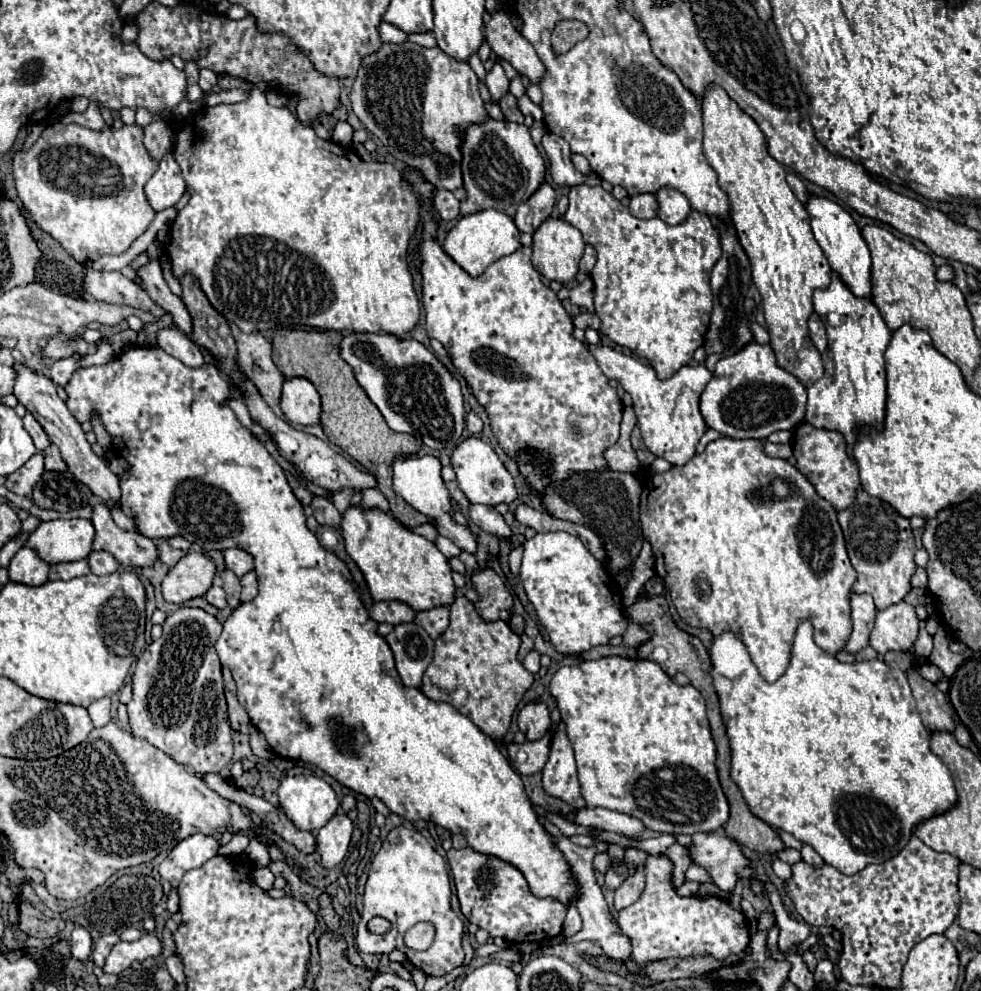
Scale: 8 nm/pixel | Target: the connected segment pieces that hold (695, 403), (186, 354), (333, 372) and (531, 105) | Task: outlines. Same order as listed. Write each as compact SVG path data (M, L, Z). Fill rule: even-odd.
M588 345L590 353L596 357L600 369L608 379L616 379L626 393L632 395L634 411L638 417L638 425L642 431L642 439L646 447L656 455L672 465L684 465L688 459L694 457L696 445L702 439L702 435L708 431L708 425L704 423L704 417L700 415L700 395L708 381L712 379L712 373L700 363L700 365L684 365L680 371L676 371L670 379L660 381L654 373L654 369L630 355L624 355L620 351L614 351L610 347L592 347Z
M166 327L160 329L158 335L158 345L172 357L180 359L184 365L188 367L200 367L204 363L204 357L200 353L200 347L182 331L178 331L176 327Z
M280 329L280 331L276 331L274 341L272 341L274 363L276 363L276 367L280 367L280 371L286 379L304 377L310 383L314 383L314 387L318 389L320 399L322 399L320 425L322 425L322 429L326 425L326 437L330 439L330 443L338 445L350 457L354 457L364 469L368 469L376 475L376 479L380 483L380 491L390 501L394 517L404 527L424 525L430 519L424 513L418 513L412 505L408 505L404 499L400 499L392 491L392 473L390 473L390 467L392 467L396 457L400 457L400 455L412 457L420 451L420 441L410 437L410 435L394 433L386 425L386 421L384 421L382 413L378 411L378 407L368 399L364 389L356 383L350 365L340 359L338 343L340 343L338 331ZM374 467L376 467L376 471L374 471Z
M520 97L518 99L518 109L522 111L522 115L532 115L536 121L542 121L542 109L530 99L530 97Z

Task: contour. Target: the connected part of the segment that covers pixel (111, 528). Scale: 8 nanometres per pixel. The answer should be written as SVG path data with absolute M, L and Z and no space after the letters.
M96 503L92 507L92 525L96 529L92 545L94 551L112 553L124 567L150 567L156 561L158 549L154 541L140 533L118 529L104 503Z

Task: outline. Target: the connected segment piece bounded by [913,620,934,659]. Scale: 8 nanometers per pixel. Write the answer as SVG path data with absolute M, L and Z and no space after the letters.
M927 620L920 621L920 633L914 645L913 653L916 657L928 658L931 654L934 644L933 637L925 629Z

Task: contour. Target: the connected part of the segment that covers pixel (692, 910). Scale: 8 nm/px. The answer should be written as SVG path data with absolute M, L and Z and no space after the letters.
M664 855L648 857L646 861L646 889L636 903L620 911L618 925L630 937L634 953L626 963L630 973L640 973L640 965L666 957L714 955L716 959L740 953L748 943L748 923L742 911L730 907L718 897L678 897L670 885L672 863Z

